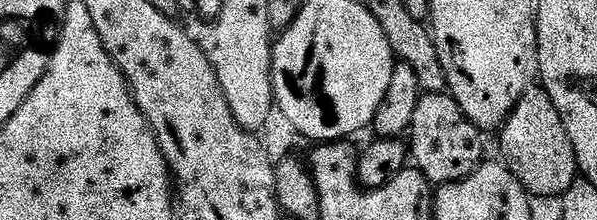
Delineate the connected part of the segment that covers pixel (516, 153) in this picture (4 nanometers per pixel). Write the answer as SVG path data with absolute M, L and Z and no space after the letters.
M530 88L519 104L515 104L511 116L500 127L500 134L500 157L504 166L534 199L560 199L578 181L577 153L575 148L571 148L571 136L567 136L567 128L563 128L563 116L559 116L559 108L555 108L545 90Z

